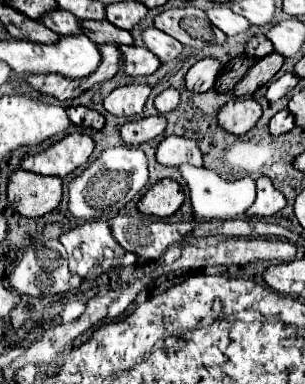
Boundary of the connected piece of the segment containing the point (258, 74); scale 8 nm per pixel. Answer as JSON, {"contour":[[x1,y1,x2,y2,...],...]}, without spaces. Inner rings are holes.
{"contour":[[270,53,268,57,258,59,248,73,242,77,242,81,234,87,234,95,242,97,242,95,250,95,254,93,258,87,262,87,264,83,268,83,272,79,272,75,282,67,284,57,278,53]]}

